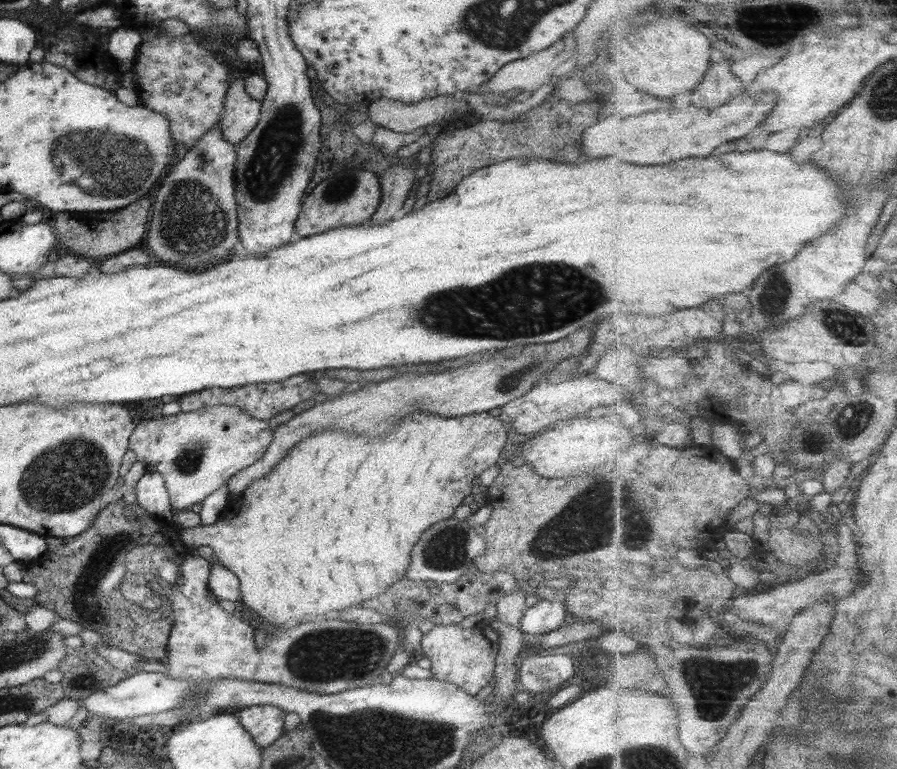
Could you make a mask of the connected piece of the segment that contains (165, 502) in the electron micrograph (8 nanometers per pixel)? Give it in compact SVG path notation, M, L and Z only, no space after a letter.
M157 472L143 474L135 490L136 504L142 510L165 522L174 522L174 511L170 506L163 478Z

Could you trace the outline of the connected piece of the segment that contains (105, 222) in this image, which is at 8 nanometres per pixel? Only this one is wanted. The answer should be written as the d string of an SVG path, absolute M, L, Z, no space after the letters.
M145 196L128 204L125 208L107 212L99 211L95 215L85 216L85 212L61 212L51 224L58 236L59 247L66 254L87 256L87 258L115 255L121 250L128 250L135 244L139 244L139 240L145 234L145 224L147 224L150 208L151 204Z

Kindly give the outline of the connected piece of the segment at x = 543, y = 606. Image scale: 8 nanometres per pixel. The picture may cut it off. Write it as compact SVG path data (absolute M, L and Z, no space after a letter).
M562 597L553 599L553 601L539 599L526 609L518 627L521 632L528 634L526 640L532 640L535 635L555 630L559 624L562 624L565 614L565 602Z

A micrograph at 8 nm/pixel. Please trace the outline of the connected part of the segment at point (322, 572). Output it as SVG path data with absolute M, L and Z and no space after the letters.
M485 411L453 418L443 418L430 412L412 412L404 416L391 432L385 434L385 438L377 438L377 442L375 438L361 438L360 434L344 434L338 428L324 428L321 432L316 432L313 436L299 441L299 444L296 444L287 453L287 456L284 456L279 464L271 469L271 472L251 481L249 487L233 496L215 523L207 526L181 528L179 539L187 548L193 550L201 546L211 548L215 562L230 570L238 578L239 602L245 604L249 614L257 616L259 621L270 624L273 628L281 629L281 626L285 622L289 623L289 620L299 622L303 620L303 616L321 616L331 610L343 611L349 606L370 604L371 600L385 593L394 582L405 579L410 563L410 552L415 543L419 541L419 537L432 524L451 517L457 506L468 501L472 487L471 481L498 462L501 448L505 444L505 425L506 423L500 418L491 417Z

